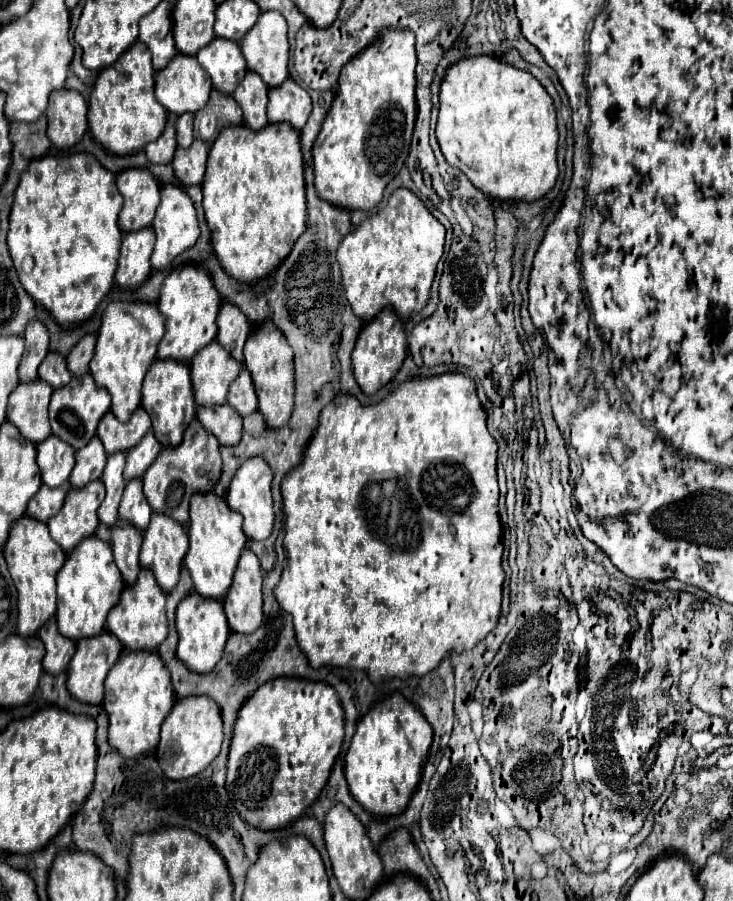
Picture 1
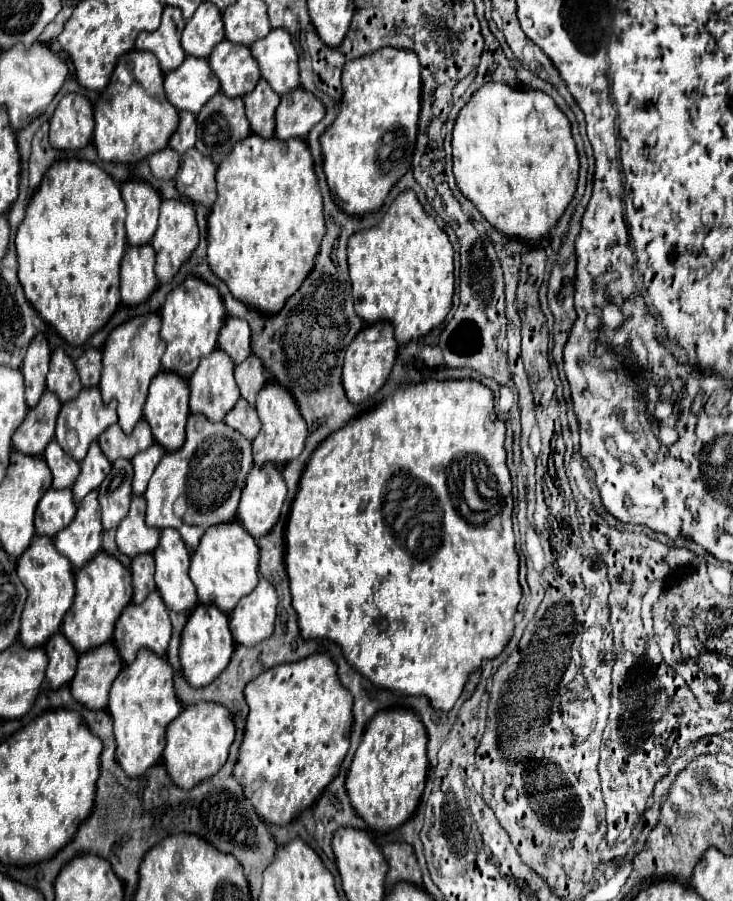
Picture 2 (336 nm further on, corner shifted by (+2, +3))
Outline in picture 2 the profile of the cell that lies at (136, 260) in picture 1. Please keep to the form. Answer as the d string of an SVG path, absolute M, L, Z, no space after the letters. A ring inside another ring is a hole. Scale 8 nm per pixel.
M151 245L127 247L125 257L121 261L121 301L125 305L141 305L157 289L157 277L155 277L153 267L155 267L155 253Z

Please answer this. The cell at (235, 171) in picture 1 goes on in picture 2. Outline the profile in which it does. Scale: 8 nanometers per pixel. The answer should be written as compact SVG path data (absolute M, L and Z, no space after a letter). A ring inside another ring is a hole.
M251 133L245 141L237 141L233 151L219 165L217 195L207 229L207 261L211 271L225 281L231 295L241 303L257 309L259 313L279 313L285 301L297 293L301 281L309 275L309 269L313 269L313 261L325 235L321 189L309 145L299 137L281 141L275 137L263 139L261 135Z

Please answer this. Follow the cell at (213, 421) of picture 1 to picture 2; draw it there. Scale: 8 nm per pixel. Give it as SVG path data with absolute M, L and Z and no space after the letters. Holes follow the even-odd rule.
M239 399L237 405L227 413L225 423L229 427L233 427L235 431L239 431L241 435L255 439L259 433L259 417L253 405L249 405L245 399Z

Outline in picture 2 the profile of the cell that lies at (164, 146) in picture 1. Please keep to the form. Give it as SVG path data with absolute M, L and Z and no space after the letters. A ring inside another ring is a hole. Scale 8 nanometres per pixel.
M171 147L163 149L163 151L157 151L149 157L149 167L151 167L151 173L153 177L157 179L173 179L177 169L181 165L181 155L177 151L173 151Z

